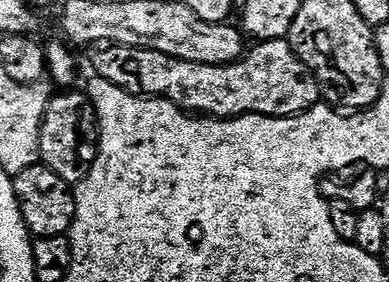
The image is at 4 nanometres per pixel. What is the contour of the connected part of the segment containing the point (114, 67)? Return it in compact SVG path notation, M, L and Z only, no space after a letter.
M286 38L258 42L238 61L229 65L209 65L176 60L174 56L164 55L161 51L129 45L103 45L90 53L91 65L100 80L115 83L120 89L144 96L162 97L183 109L197 115L220 117L241 117L243 114L263 114L268 117L293 117L305 113L320 104L323 87L317 77L295 55Z

